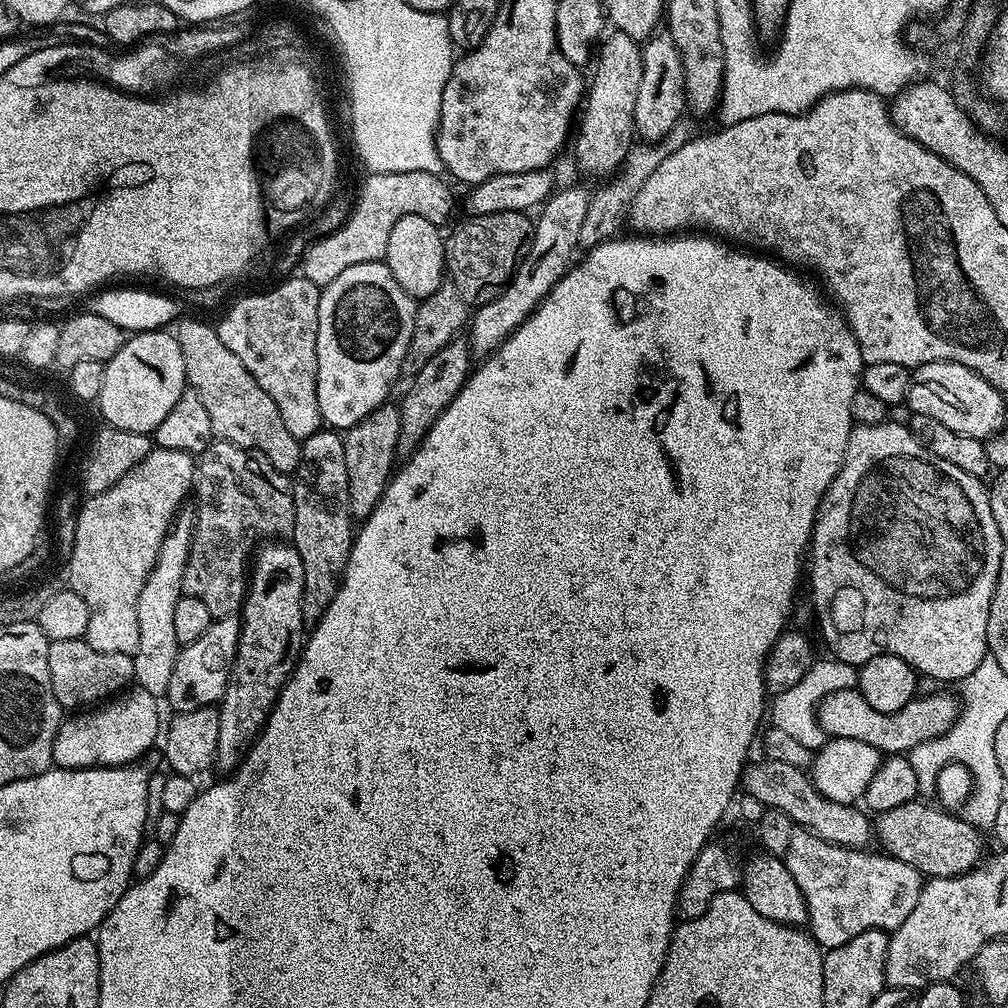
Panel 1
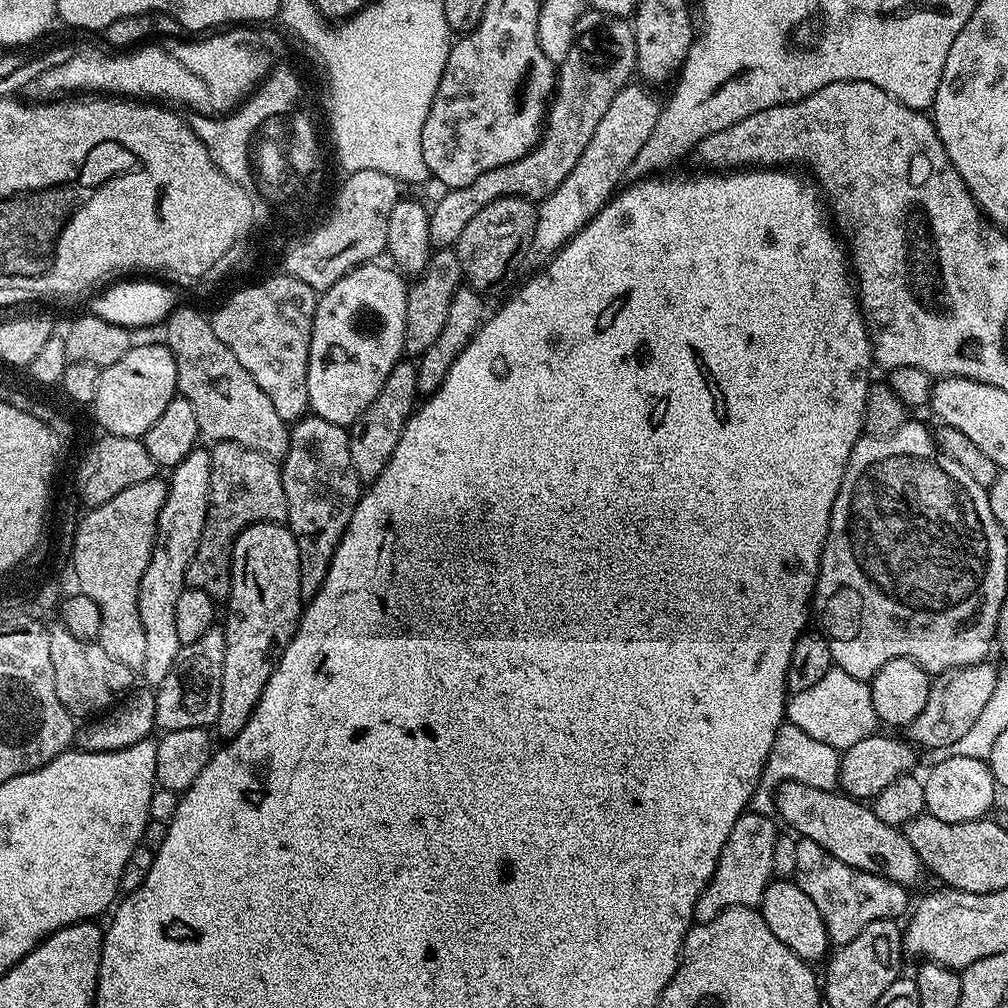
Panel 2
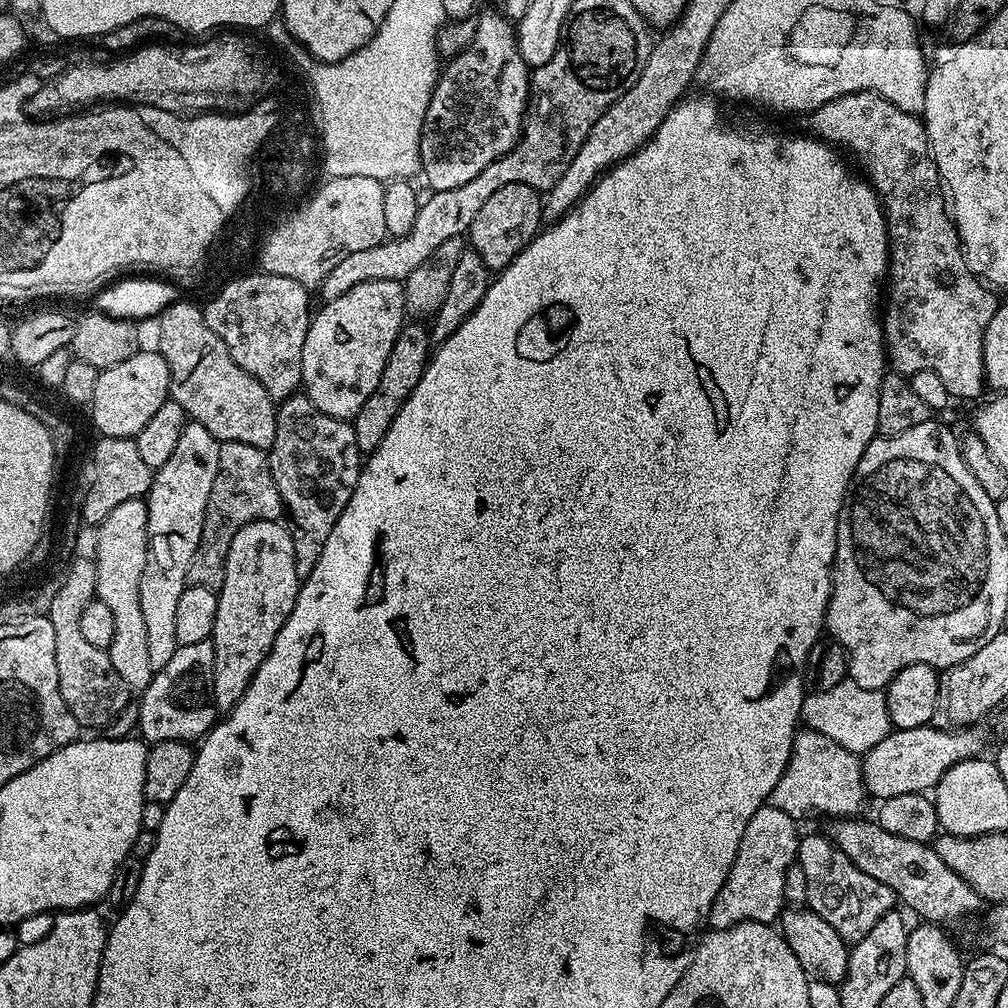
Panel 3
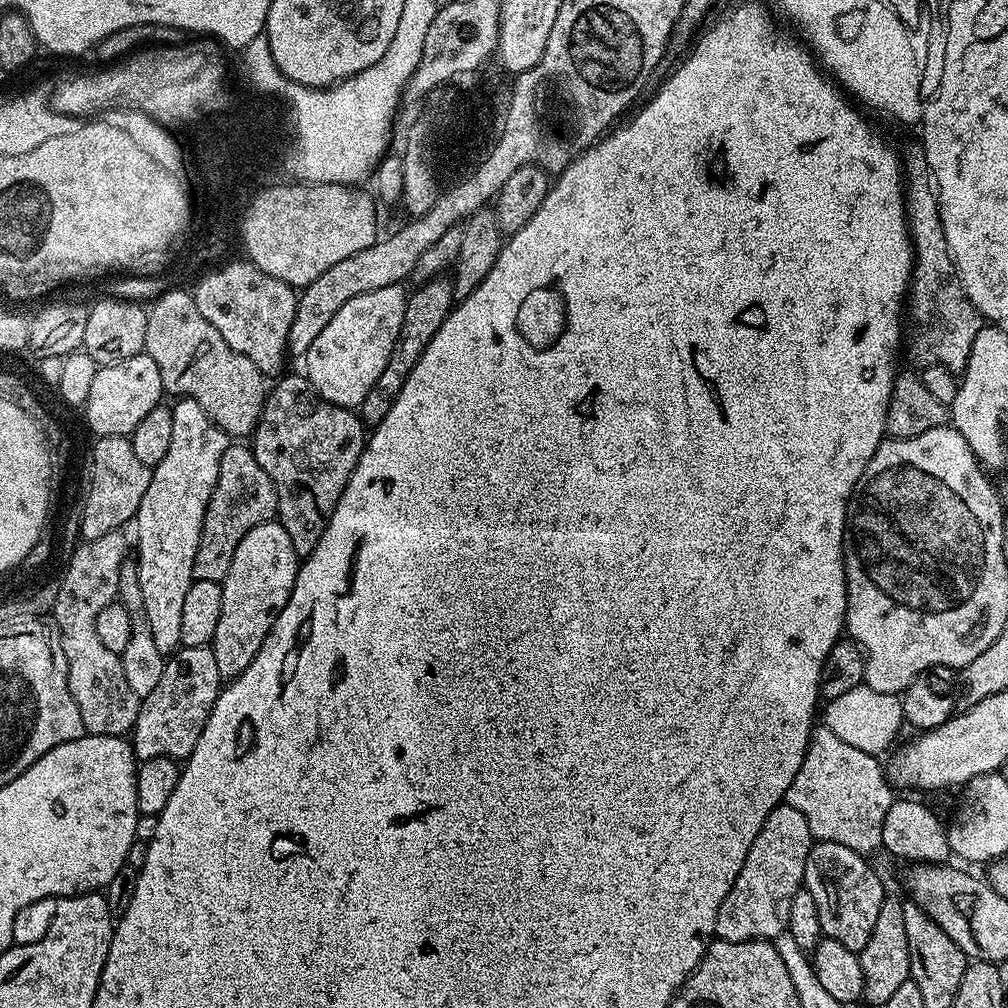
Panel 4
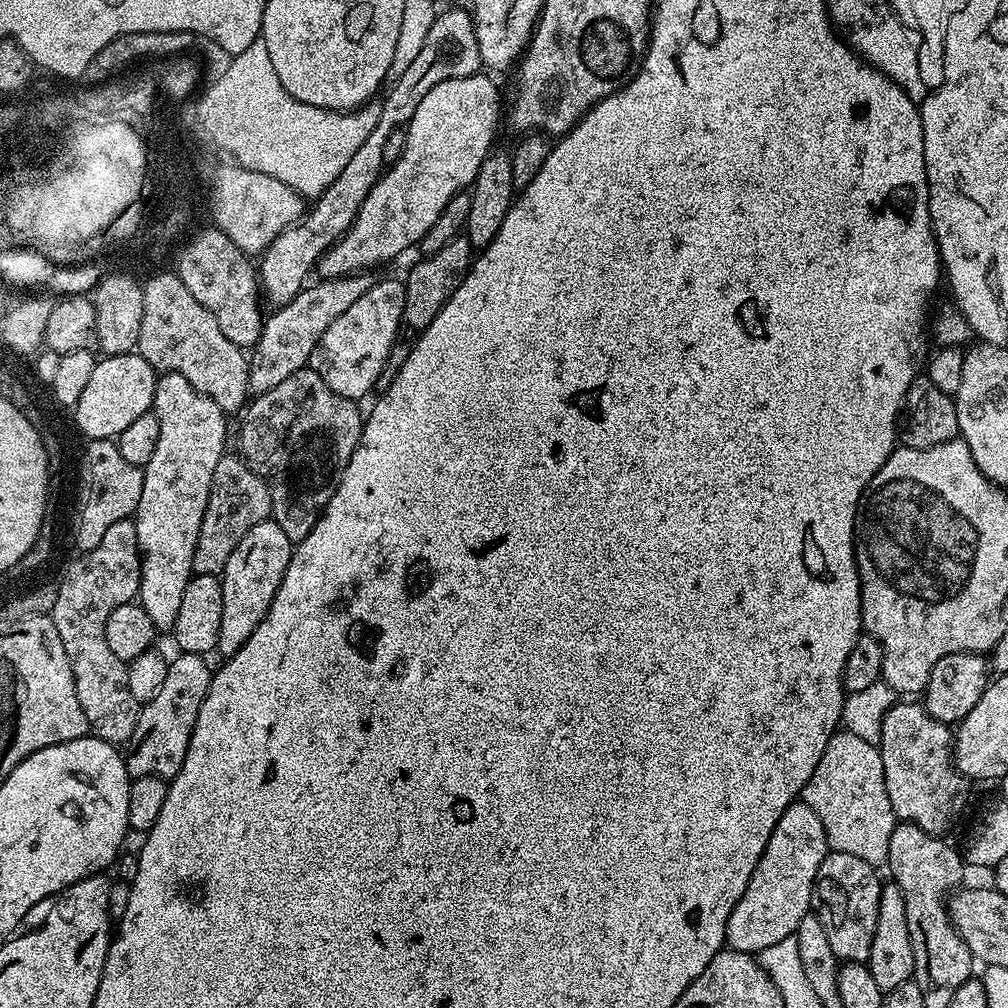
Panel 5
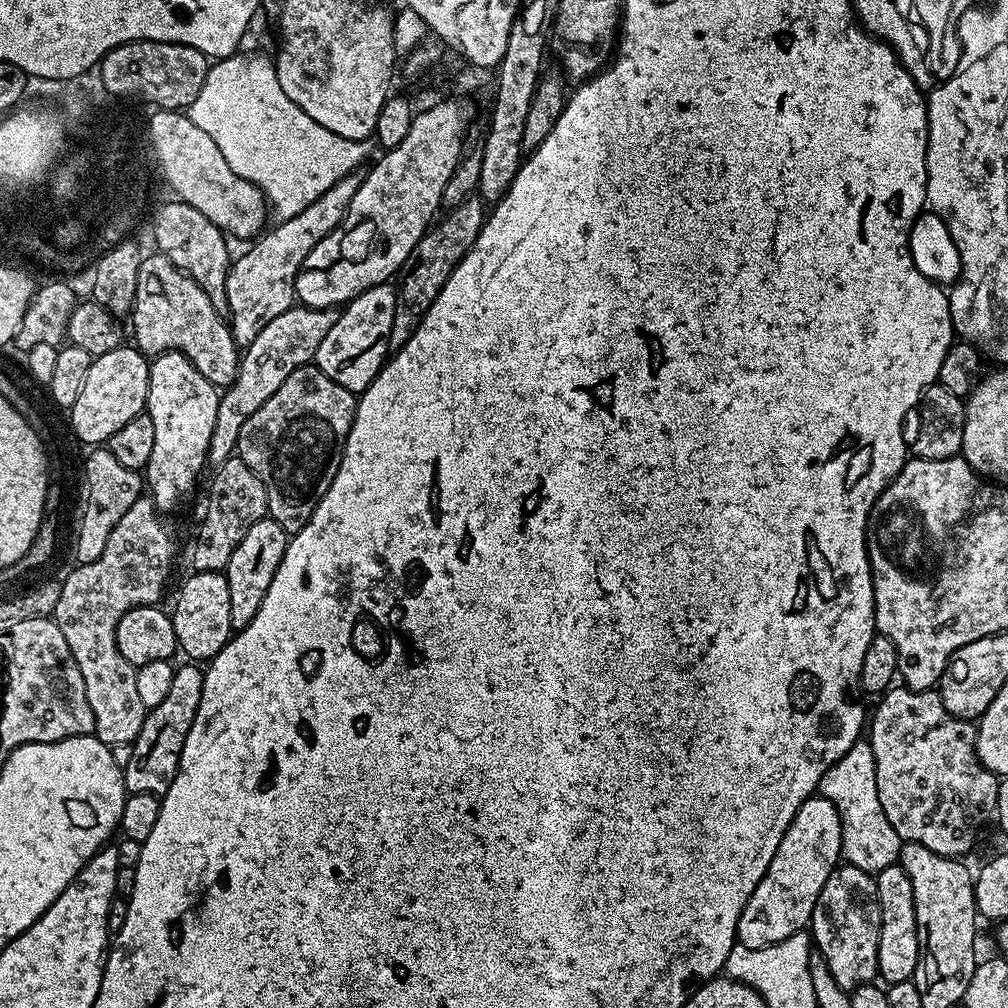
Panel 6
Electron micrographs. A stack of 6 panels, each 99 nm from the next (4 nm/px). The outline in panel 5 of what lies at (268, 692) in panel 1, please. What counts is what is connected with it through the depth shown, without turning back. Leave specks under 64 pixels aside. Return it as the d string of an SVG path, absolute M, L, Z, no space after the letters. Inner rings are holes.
M269 518L258 522L246 533L246 538L238 542L234 554L230 554L230 562L226 562L220 576L222 586L222 626L218 626L218 642L216 652L221 657L233 656L258 630L262 618L270 610L274 602L274 594L278 594L278 586L282 586L282 578L286 574L286 566L290 566L290 558L294 541L286 538L282 526Z

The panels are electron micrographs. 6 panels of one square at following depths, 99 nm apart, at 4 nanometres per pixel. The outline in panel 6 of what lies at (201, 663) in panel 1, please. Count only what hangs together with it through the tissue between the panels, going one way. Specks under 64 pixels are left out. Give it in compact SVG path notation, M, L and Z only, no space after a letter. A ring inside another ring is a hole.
M184 662L176 668L176 673L170 685L170 691L166 693L166 699L153 708L147 709L142 730L138 730L138 738L130 745L132 753L128 761L123 761L124 786L129 793L154 794L163 796L166 790L170 790L170 782L178 774L178 762L182 754L182 746L186 746L186 734L190 734L190 726L194 726L194 714L198 714L198 702L202 702L202 682L204 681L204 668L196 662Z

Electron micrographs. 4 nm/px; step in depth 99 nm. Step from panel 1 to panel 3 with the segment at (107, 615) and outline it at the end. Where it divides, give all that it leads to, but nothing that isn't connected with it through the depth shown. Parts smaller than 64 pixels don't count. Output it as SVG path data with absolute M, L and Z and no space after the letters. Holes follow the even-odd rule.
M143 499L122 502L117 508L106 514L106 518L95 529L100 539L100 561L96 563L96 599L106 602L106 607L114 614L114 639L106 649L110 666L118 670L118 678L126 682L133 693L139 694L150 686L154 669L150 666L150 646L146 639L146 622L142 618L140 605L140 587L142 574L148 561L148 505Z

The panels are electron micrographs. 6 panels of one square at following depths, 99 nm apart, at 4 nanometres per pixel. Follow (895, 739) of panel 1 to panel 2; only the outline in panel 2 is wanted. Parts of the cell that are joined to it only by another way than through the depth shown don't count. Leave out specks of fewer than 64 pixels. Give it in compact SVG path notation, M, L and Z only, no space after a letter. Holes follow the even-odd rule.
M989 662L971 664L961 668L951 668L945 672L939 673L933 679L930 686L930 698L926 702L926 710L918 714L908 723L906 736L913 745L922 747L925 750L934 748L945 748L970 730L974 722L978 722L978 717L982 715L986 702L990 700L990 694L994 694L998 668Z

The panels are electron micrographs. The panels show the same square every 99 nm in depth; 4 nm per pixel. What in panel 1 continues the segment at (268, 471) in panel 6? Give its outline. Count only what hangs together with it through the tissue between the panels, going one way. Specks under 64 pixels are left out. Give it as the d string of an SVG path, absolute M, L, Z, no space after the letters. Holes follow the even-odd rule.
M321 430L303 440L300 446L300 461L290 483L294 498L294 530L290 543L298 550L298 558L302 558L302 574L304 575L302 618L305 625L312 626L322 618L334 594L340 589L340 582L344 578L354 539L354 521L350 514L350 482L346 474L343 435L336 430Z

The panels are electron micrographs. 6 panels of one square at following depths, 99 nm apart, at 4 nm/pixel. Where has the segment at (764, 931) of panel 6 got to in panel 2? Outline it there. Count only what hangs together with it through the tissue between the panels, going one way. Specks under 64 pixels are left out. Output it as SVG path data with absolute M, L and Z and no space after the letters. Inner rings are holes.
M751 810L740 816L738 822L734 822L734 830L730 830L730 838L726 838L726 846L722 846L718 866L696 903L695 923L710 922L734 906L756 908L759 905L766 886L774 879L772 867L778 835L775 823L777 821L773 817L760 816Z

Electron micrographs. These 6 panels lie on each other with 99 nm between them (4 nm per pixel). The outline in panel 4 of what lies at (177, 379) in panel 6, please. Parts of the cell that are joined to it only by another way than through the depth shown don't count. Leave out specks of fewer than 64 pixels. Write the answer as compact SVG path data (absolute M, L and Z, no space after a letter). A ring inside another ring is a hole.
M180 398L171 405L171 410L174 414L174 427L170 450L166 458L162 458L162 462L158 462L158 466L152 469L150 486L146 486L142 506L138 506L134 521L134 552L140 555L136 564L136 577L142 590L142 620L150 626L150 635L154 637L158 650L165 654L171 654L181 647L182 605L186 590L190 590L193 582L194 550L198 550L202 518L206 514L210 494L214 494L214 482L218 482L218 462L222 462L222 454L230 443L230 437L208 417L198 402Z

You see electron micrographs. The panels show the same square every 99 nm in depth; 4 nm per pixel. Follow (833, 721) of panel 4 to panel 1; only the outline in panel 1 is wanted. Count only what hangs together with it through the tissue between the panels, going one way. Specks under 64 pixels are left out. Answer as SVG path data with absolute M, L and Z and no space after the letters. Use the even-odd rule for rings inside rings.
M835 658L827 659L817 659L810 666L810 670L806 670L804 677L794 686L790 686L790 690L771 697L770 700L771 727L784 731L789 738L794 738L801 746L813 750L818 750L830 739L816 717L816 708L822 702L822 698L826 698L826 694L834 694L834 690L856 688L857 665L847 664Z

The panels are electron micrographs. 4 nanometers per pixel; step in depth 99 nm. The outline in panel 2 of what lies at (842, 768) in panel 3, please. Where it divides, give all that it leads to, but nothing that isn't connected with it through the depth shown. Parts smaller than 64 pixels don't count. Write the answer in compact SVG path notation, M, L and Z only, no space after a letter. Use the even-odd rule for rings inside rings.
M785 722L774 734L774 746L768 755L768 761L760 775L760 784L754 790L751 811L760 816L776 816L776 789L778 785L786 780L802 782L806 786L814 786L818 790L833 790L840 782L840 757L841 749L834 746L826 746L826 742L817 742L810 738L798 726Z

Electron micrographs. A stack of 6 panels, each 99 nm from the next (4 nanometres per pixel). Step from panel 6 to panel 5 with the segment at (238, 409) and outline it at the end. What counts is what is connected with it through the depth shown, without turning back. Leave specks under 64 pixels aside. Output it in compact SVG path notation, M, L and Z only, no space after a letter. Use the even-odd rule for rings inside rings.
M353 274L351 276L334 276L320 278L309 283L290 302L279 305L273 316L269 315L264 322L264 329L258 342L251 349L248 362L248 390L249 393L259 394L278 386L294 374L294 370L302 370L311 361L314 346L326 334L326 329L341 316L348 307L354 306L366 290L370 290L374 283L368 274Z

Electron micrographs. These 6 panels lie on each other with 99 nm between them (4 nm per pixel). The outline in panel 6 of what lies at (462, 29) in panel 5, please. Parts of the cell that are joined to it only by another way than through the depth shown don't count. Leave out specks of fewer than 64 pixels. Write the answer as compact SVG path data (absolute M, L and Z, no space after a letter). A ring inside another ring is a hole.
M359 171L352 172L349 176L343 176L341 180L334 182L334 186L330 186L330 190L326 190L326 194L322 194L322 198L310 202L310 206L306 206L306 210L302 210L302 214L294 214L294 218L273 223L272 229L269 227L263 234L255 237L245 247L249 248L237 260L235 257L229 263L228 277L224 283L224 293L228 303L226 320L231 327L232 337L236 340L237 345L246 346L250 342L254 342L254 338L258 338L258 333L273 318L278 318L278 314L293 307L296 300L296 275L306 262L306 254L310 254L310 250L314 250L314 246L318 246L318 242L322 242L322 238L326 238L326 234L330 234L330 230L334 230L340 225L350 206L350 198L354 198L354 194L358 194L361 179Z

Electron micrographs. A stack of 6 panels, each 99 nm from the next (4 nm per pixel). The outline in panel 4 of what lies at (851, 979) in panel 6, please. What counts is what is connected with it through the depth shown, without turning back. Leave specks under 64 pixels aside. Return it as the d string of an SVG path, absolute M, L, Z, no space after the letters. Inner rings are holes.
M838 842L813 843L806 858L803 883L818 906L821 933L857 954L870 942L870 934L874 934L878 910L882 910L886 895L883 882L864 860L867 859L861 853L850 850L850 846L838 846Z

